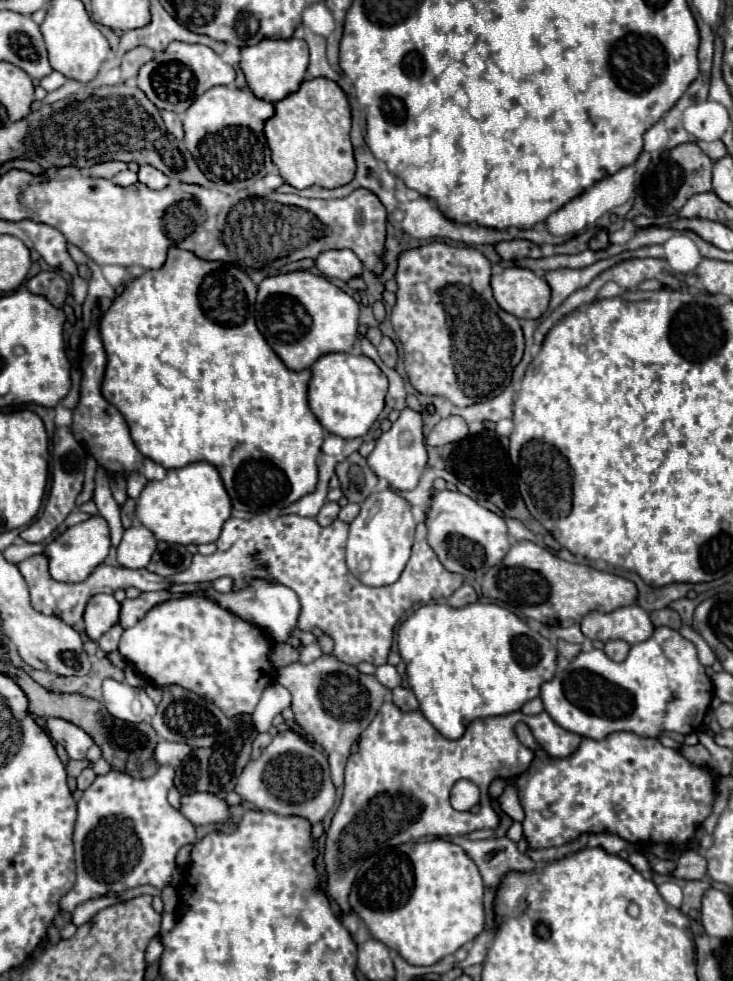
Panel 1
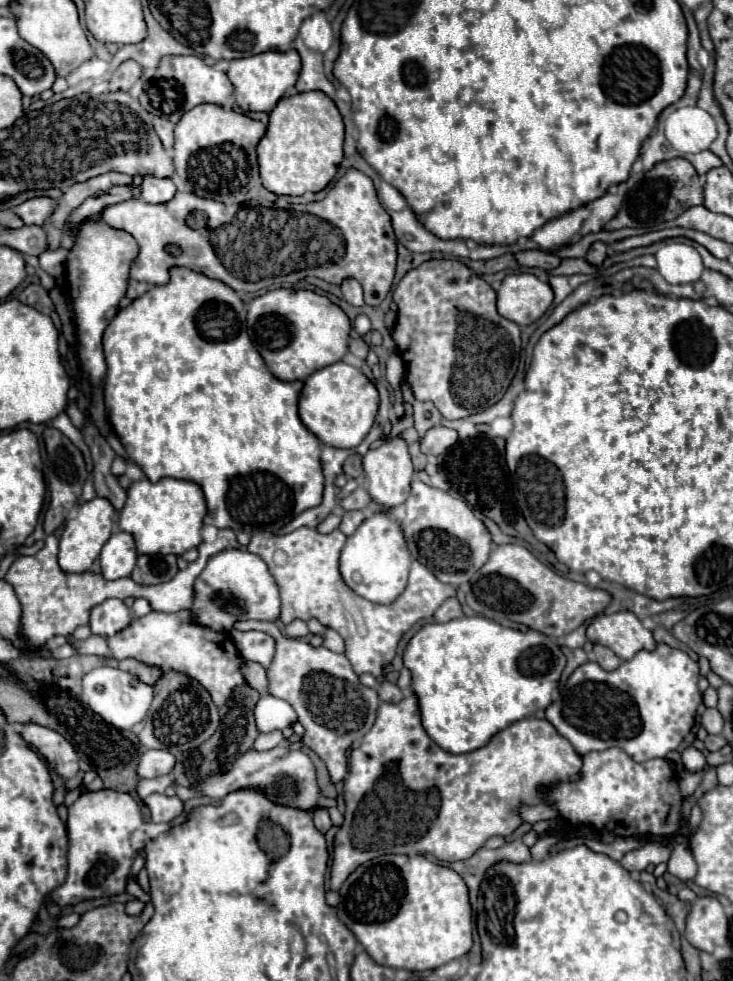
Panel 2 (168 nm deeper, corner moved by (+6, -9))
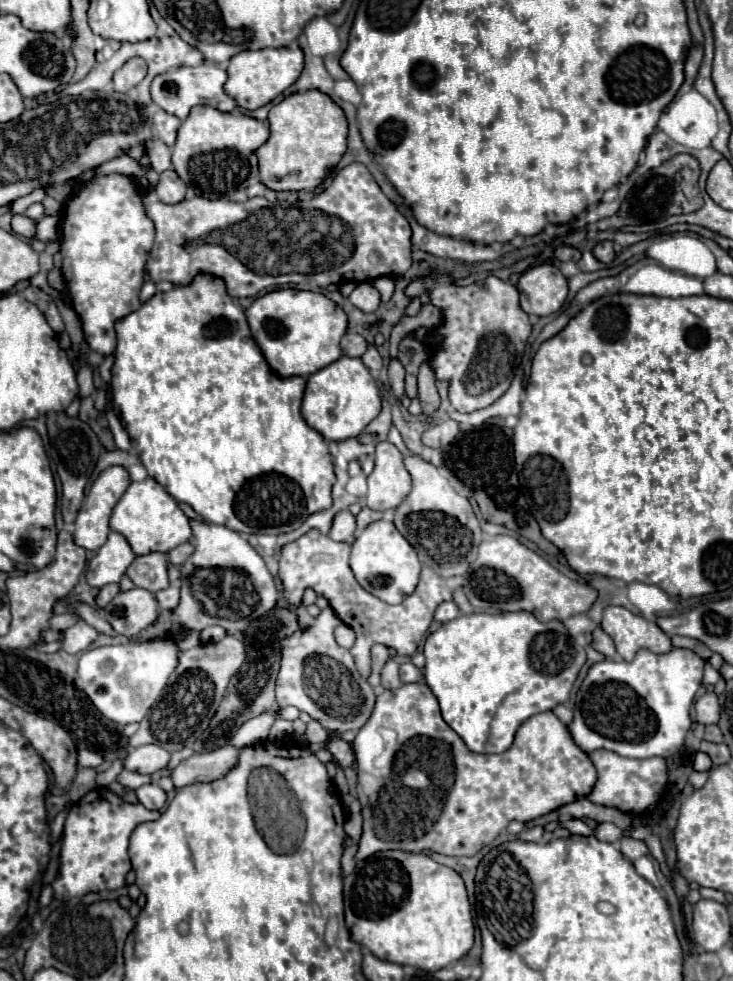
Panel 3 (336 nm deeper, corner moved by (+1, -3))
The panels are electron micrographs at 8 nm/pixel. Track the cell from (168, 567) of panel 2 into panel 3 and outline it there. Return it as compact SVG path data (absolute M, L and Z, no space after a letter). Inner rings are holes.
M150 553L144 557L136 557L134 563L126 569L126 575L132 579L136 587L148 589L152 593L166 589L168 581L168 563L164 553Z

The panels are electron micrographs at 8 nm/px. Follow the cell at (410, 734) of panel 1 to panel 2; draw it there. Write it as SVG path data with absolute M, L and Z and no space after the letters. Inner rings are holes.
M409 695L405 697L401 703L383 703L377 711L377 721L375 725L371 727L371 731L363 737L363 743L361 747L353 749L351 751L351 757L349 757L349 773L345 777L345 789L343 789L343 799L345 799L345 821L343 825L339 827L337 835L335 835L335 841L333 841L333 853L331 853L331 891L337 891L343 881L349 877L349 873L353 873L353 869L357 869L359 865L363 865L365 861L371 859L371 851L381 851L381 855L387 855L387 853L405 853L405 855L417 855L417 853L431 853L435 857L439 857L441 861L459 861L459 859L467 859L471 857L489 837L493 835L501 835L501 837L507 837L511 835L519 825L521 825L521 817L515 813L517 805L523 801L523 803L529 803L529 805L537 805L541 803L541 793L537 787L541 785L551 785L551 783L557 783L557 781L573 781L577 777L581 769L581 755L573 749L573 745L563 739L555 727L545 721L545 719L537 719L537 717L529 717L529 719L521 719L521 721L515 721L513 725L505 727L501 733L495 733L489 741L489 745L483 745L481 749L475 749L473 753L461 753L461 755L455 755L455 753L447 753L443 751L433 739L429 739L429 735L425 733L425 729L421 727L421 715L419 715L419 707L417 707L417 699L415 695ZM387 767L395 767L395 771L401 775L403 781L377 781Z

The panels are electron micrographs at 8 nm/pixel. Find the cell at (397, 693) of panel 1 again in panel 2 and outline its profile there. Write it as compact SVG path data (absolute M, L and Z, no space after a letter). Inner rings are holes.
M383 681L377 691L379 691L379 699L385 703L397 703L403 699L403 691L395 683L389 683L389 681Z

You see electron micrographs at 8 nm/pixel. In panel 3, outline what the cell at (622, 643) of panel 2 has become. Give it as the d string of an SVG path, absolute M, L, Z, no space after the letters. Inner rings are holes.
M606 607L602 629L614 639L616 651L624 661L634 659L638 649L648 649L658 655L672 649L670 637L654 621L646 621L624 607Z

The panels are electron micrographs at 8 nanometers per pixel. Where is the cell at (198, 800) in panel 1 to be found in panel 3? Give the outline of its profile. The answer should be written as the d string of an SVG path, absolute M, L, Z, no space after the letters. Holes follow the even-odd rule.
M142 785L142 787L138 787L136 797L146 809L158 809L160 811L166 805L166 793L158 785Z

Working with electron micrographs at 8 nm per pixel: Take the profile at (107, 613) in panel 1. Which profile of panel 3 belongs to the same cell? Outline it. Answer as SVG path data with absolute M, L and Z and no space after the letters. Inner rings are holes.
M130 589L118 593L104 609L106 621L116 633L126 637L136 637L148 625L158 619L158 601L146 589Z

